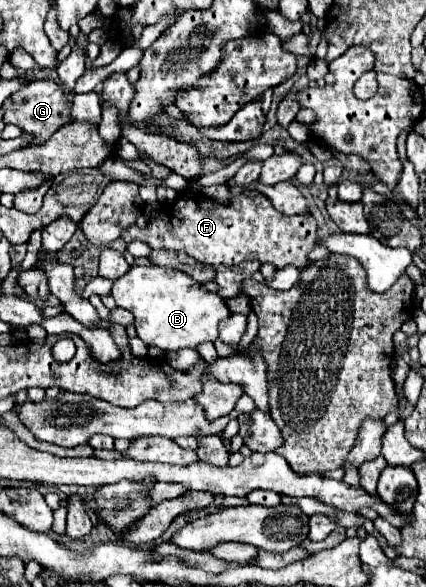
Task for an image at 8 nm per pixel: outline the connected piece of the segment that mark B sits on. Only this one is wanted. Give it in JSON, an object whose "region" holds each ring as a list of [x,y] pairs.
{"region":[[[132,267],[124,277],[116,279],[112,285],[110,295],[116,299],[116,305],[122,309],[128,309],[136,317],[136,333],[146,343],[146,347],[158,347],[162,351],[178,351],[184,347],[196,349],[204,341],[216,341],[218,339],[218,323],[230,315],[224,299],[220,299],[216,293],[202,291],[198,283],[188,277],[182,271],[164,269],[164,267]]]}

